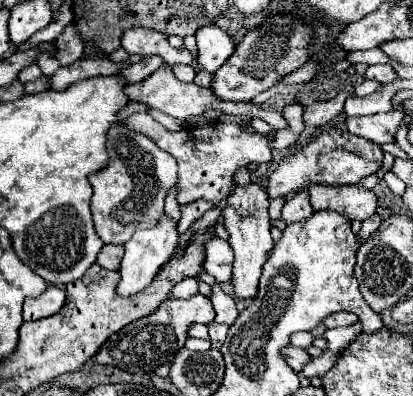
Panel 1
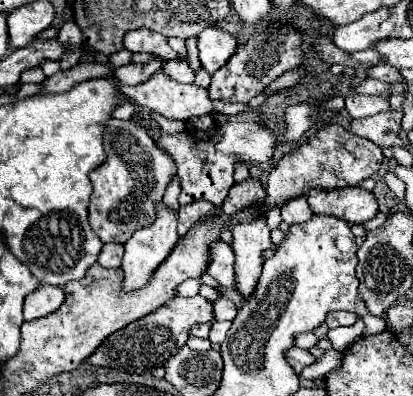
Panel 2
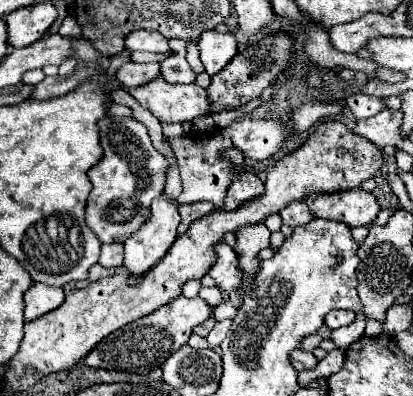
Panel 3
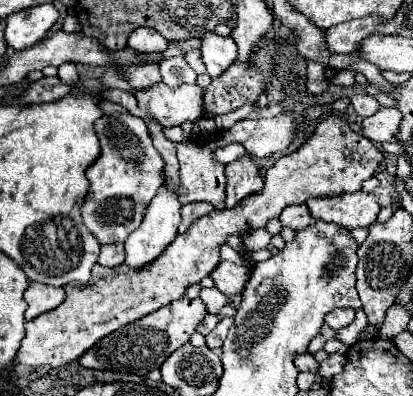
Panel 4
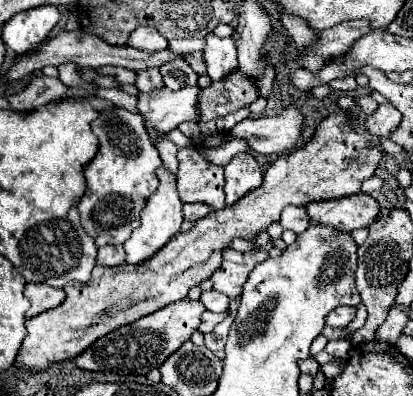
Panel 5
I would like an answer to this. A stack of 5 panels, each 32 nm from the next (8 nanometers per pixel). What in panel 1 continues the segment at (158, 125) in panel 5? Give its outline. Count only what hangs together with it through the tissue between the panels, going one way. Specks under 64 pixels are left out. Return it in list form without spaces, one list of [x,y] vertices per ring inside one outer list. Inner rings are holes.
[[[160,66],[156,72],[152,72],[146,80],[142,80],[142,82],[136,82],[136,84],[130,84],[130,86],[126,86],[124,90],[126,90],[126,94],[134,100],[134,102],[144,102],[144,104],[148,104],[150,108],[156,108],[156,110],[160,110],[160,112],[164,112],[164,114],[168,114],[168,116],[172,116],[172,118],[180,118],[180,120],[186,120],[186,118],[190,118],[192,114],[202,114],[204,110],[210,110],[210,108],[214,108],[214,110],[222,110],[222,112],[226,112],[228,116],[256,116],[254,112],[254,104],[252,102],[228,102],[228,100],[220,100],[220,98],[216,98],[214,94],[212,94],[212,90],[210,88],[202,88],[202,86],[198,86],[198,84],[194,84],[194,82],[180,82],[176,76],[172,76],[174,72],[168,68],[168,66]]]

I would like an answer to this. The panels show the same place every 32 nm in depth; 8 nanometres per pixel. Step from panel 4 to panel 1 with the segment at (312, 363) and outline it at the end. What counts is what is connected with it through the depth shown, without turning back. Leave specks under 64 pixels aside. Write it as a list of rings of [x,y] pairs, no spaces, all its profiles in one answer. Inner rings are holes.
[[[284,346],[282,348],[282,358],[286,360],[286,364],[294,370],[300,372],[302,364],[306,364],[310,360],[310,356],[306,354],[304,348],[296,348],[296,346]]]

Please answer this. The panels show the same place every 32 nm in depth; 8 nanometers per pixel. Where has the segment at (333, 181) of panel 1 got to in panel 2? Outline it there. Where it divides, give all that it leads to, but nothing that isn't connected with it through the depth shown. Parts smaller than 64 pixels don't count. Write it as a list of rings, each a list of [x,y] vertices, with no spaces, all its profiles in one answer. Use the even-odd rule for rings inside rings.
[[[324,124],[306,144],[302,144],[298,150],[286,154],[278,166],[268,174],[266,184],[266,208],[278,204],[286,204],[290,198],[302,196],[310,192],[312,188],[344,188],[344,186],[358,186],[362,180],[374,176],[378,168],[382,166],[384,156],[382,148],[372,144],[366,138],[354,136],[350,130],[338,126],[338,124]]]

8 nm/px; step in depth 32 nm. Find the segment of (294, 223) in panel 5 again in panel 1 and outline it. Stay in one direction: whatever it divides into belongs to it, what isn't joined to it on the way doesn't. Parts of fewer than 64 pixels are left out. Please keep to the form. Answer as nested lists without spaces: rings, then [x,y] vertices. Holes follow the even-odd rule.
[[[298,188],[284,204],[282,208],[282,220],[286,224],[292,224],[296,220],[304,220],[312,214],[312,204],[310,204],[310,196],[308,196],[308,188]]]

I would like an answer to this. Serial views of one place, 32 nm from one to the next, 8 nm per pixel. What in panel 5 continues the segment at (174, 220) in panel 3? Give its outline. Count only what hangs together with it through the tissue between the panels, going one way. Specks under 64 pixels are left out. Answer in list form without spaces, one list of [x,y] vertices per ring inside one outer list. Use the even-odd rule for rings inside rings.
[[[160,168],[158,176],[160,176],[160,188],[154,192],[152,200],[148,200],[148,206],[140,214],[142,216],[140,228],[136,228],[132,232],[132,236],[124,242],[128,264],[142,264],[142,262],[150,260],[160,248],[164,248],[170,242],[170,238],[174,234],[178,234],[178,228],[182,224],[182,202],[178,198],[178,190],[176,190],[176,178],[166,168]]]

